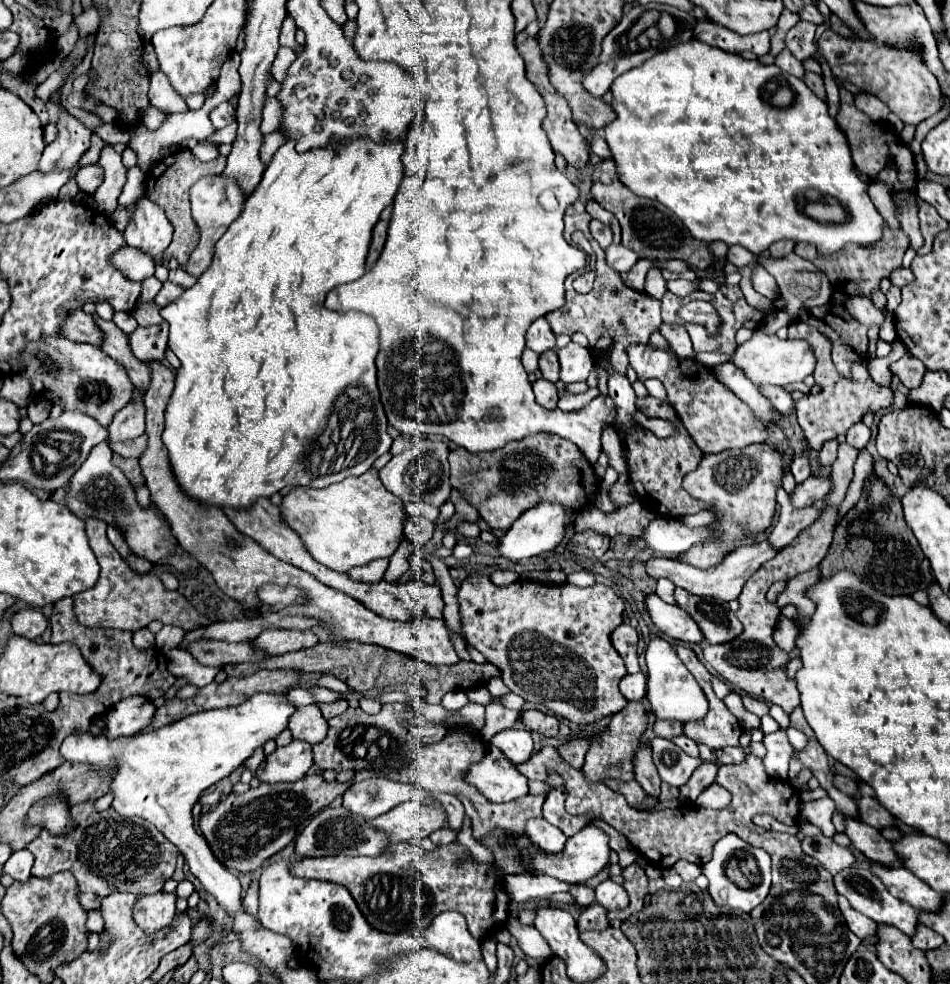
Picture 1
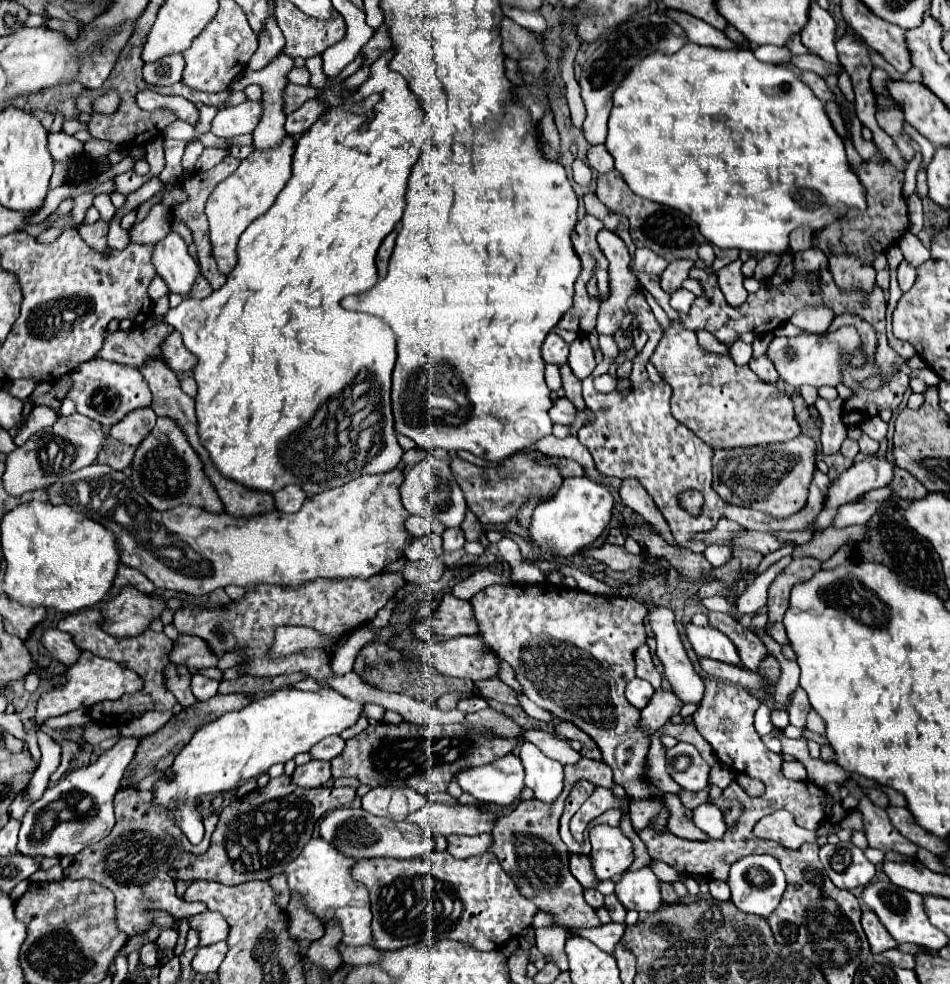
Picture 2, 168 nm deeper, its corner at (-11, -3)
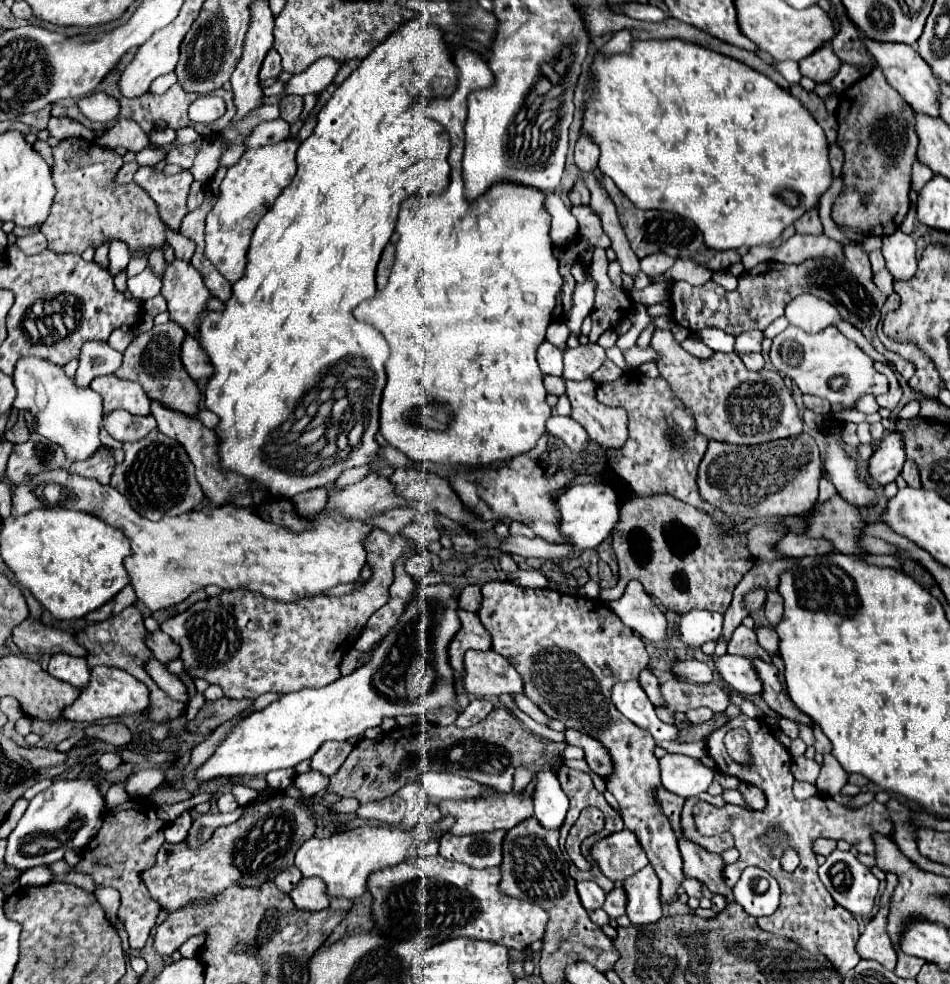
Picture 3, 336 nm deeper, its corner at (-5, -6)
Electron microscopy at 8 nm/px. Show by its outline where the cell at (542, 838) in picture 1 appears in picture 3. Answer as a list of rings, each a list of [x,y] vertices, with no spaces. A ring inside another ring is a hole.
[[[578,881],[578,895],[586,909],[598,909],[604,903],[604,891],[594,881]]]

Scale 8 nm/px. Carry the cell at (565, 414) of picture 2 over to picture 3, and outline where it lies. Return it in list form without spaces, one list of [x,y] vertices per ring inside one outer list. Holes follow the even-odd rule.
[[[552,415],[546,423],[546,431],[552,437],[562,439],[574,453],[584,453],[586,443],[588,443],[588,433],[584,431],[584,427],[580,423],[576,423],[572,417],[564,417],[564,415]]]

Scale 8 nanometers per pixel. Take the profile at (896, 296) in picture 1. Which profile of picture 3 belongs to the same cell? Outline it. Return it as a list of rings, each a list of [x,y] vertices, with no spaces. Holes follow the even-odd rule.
[[[900,229],[888,237],[884,237],[882,253],[886,259],[886,269],[894,275],[898,281],[910,281],[910,277],[916,273],[916,245],[910,235],[902,233]]]

